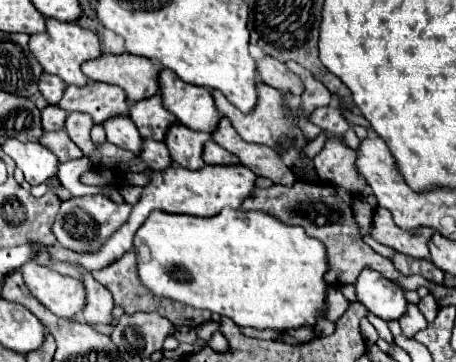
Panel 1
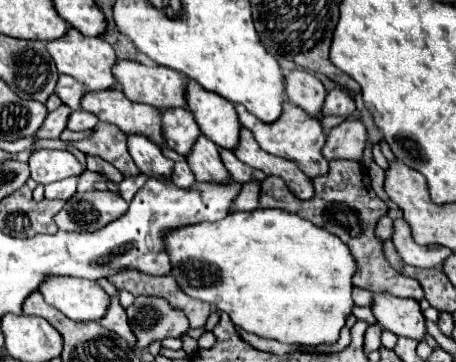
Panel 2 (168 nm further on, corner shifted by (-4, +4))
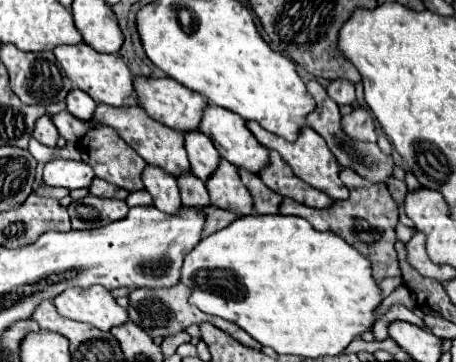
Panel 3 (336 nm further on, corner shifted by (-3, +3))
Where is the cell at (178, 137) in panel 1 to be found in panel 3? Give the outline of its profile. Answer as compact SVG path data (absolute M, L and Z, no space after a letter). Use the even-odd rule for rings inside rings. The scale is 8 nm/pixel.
M221 159L217 171L207 179L207 191L211 195L211 203L219 209L229 209L241 217L253 213L251 193L241 183L237 167L225 159Z

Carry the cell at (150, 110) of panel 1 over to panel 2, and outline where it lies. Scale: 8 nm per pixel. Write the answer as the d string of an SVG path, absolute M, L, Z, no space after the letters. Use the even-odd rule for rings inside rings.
M172 108L162 112L162 138L164 144L178 154L186 156L192 148L192 142L200 136L192 114L184 108Z

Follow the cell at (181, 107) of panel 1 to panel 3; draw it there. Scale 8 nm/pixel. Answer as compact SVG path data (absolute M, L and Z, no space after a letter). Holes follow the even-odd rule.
M209 105L205 109L205 115L203 115L203 121L201 121L201 127L199 129L201 129L201 133L205 133L213 141L213 145L217 147L217 151L221 153L221 157L227 159L227 161L231 161L235 167L259 175L269 165L269 149L263 147L255 139L255 135L247 129L245 121L239 115L223 109L223 107Z

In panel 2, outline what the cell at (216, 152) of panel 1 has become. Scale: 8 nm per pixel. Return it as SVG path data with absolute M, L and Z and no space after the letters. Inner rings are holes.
M218 148L218 152L220 152L222 164L224 164L226 170L230 172L232 180L244 184L244 182L250 182L250 180L260 180L260 182L262 182L262 180L266 178L264 172L260 172L260 170L256 170L256 168L244 164L244 162L240 162L240 160L238 160L232 152L228 152L226 148Z

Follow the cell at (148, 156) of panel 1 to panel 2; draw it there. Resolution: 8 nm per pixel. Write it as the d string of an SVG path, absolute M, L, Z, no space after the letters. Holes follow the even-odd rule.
M162 148L164 156L170 158L174 162L174 170L172 170L172 182L178 186L178 188L190 188L192 182L194 182L194 176L186 164L186 158L180 156L178 152L170 150L170 148Z

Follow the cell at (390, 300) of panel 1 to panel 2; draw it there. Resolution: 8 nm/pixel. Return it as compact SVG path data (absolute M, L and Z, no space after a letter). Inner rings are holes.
M380 292L374 294L372 312L382 328L398 336L424 340L424 332L426 332L424 316L416 300L392 296L390 292Z

